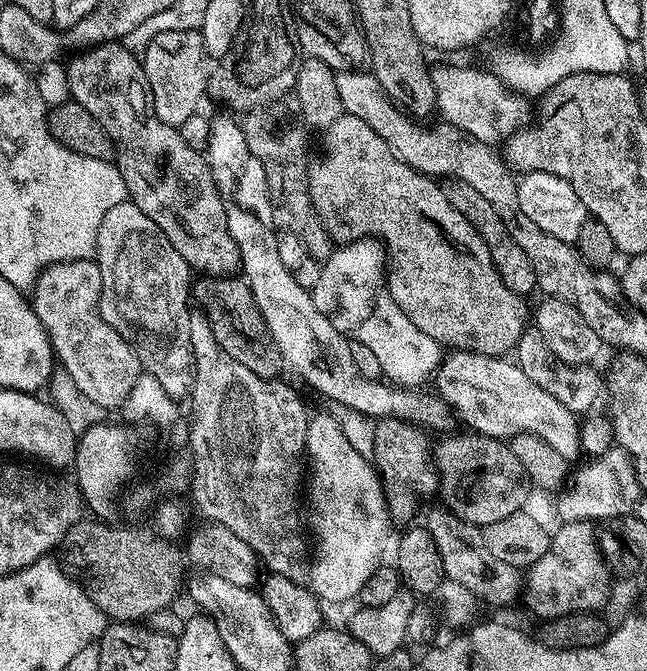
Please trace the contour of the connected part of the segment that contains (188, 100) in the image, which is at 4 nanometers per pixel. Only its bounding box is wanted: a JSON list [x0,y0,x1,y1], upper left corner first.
[142,30,210,129]

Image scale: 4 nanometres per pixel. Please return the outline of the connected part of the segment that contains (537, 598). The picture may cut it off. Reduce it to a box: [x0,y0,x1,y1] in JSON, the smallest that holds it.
[522,521,614,622]

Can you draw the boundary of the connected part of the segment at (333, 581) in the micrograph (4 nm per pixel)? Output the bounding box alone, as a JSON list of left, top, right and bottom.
[306,414,390,605]

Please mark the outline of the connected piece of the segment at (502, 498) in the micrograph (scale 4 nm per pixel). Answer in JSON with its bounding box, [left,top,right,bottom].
[439,430,530,526]

